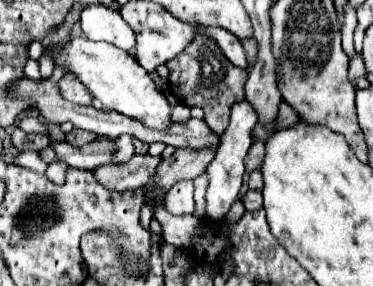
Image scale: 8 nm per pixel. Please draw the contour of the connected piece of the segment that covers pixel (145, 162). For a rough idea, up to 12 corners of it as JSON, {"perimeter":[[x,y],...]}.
{"perimeter":[[132,156],[126,164],[94,168],[114,192],[142,188],[160,156]]}

